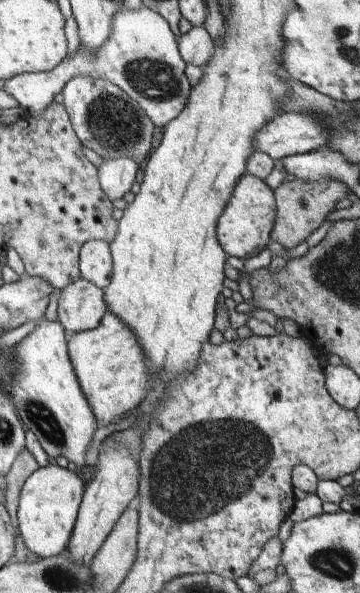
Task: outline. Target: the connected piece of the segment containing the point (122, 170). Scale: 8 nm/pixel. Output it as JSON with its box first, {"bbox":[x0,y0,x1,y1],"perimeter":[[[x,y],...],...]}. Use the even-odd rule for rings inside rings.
{"bbox":[99,158,140,201],"perimeter":[[[130,158],[104,160],[99,167],[102,188],[112,201],[122,199],[135,181],[140,163]]]}

